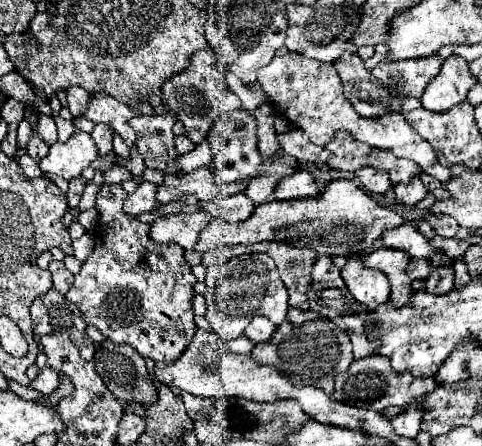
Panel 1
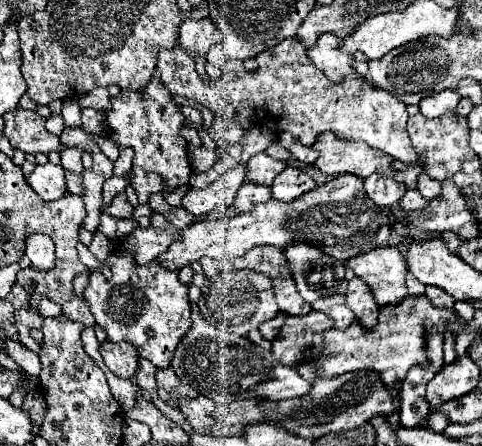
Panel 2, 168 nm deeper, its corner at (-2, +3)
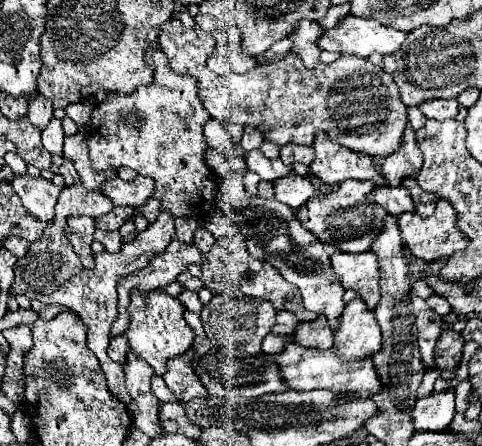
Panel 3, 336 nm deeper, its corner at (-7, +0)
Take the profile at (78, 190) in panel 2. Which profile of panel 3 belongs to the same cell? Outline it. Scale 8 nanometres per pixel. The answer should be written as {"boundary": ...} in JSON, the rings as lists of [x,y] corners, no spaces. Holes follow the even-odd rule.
{"boundary":[[[64,158],[64,164],[60,166],[60,174],[64,176],[64,182],[66,186],[72,186],[78,182],[78,174],[76,174],[76,168],[74,168],[74,162],[70,158]]]}

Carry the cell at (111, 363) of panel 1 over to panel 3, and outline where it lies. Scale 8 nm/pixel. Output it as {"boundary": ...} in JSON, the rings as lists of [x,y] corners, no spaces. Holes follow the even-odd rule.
{"boundary":[[[114,336],[114,338],[110,338],[110,344],[108,344],[108,356],[114,362],[124,364],[126,362],[128,348],[130,348],[130,344],[128,344],[128,338],[126,336]]]}

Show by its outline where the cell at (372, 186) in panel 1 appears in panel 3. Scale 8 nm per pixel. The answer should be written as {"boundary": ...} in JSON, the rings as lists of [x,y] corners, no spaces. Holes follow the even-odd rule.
{"boundary":[[[378,186],[374,188],[376,202],[392,216],[398,216],[402,212],[414,212],[414,202],[408,196],[408,188],[404,186]]]}

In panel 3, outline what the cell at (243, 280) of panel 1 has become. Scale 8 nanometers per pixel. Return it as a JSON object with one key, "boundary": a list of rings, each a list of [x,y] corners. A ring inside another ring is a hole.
{"boundary":[[[214,294],[210,304],[206,304],[200,312],[206,336],[220,346],[224,352],[232,352],[234,356],[256,356],[262,348],[264,336],[276,324],[276,310],[270,302],[262,298],[250,296],[226,296]]]}

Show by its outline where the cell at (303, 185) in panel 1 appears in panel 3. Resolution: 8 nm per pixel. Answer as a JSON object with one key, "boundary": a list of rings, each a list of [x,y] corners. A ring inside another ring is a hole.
{"boundary":[[[296,174],[278,178],[274,182],[274,190],[276,190],[276,200],[288,204],[294,210],[304,206],[310,198],[316,196],[316,188],[310,184],[310,180],[308,178],[300,178]]]}

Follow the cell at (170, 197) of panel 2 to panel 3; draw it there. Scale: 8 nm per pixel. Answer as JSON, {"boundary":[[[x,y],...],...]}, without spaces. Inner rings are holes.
{"boundary":[[[160,212],[156,222],[150,224],[144,232],[140,232],[132,242],[124,244],[122,250],[118,254],[110,254],[110,252],[102,252],[94,256],[94,270],[82,270],[80,274],[76,274],[76,278],[72,278],[68,284],[64,284],[60,290],[44,296],[44,294],[26,294],[30,300],[40,300],[42,304],[56,304],[56,306],[64,306],[68,310],[72,310],[76,316],[80,316],[80,320],[84,320],[86,326],[86,346],[94,352],[94,356],[100,360],[100,366],[106,374],[108,380],[108,388],[110,392],[124,404],[130,404],[130,394],[124,386],[124,372],[122,372],[122,364],[116,364],[108,358],[106,354],[106,346],[110,342],[110,326],[118,316],[116,310],[116,284],[120,278],[144,268],[152,256],[162,254],[166,250],[166,246],[176,238],[174,218],[168,212]]]}

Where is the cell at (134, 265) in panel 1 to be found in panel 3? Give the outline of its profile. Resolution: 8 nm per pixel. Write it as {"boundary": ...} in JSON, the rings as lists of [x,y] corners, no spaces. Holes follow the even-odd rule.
{"boundary":[[[154,290],[150,294],[132,292],[128,314],[130,314],[130,326],[126,330],[126,336],[132,346],[132,352],[144,358],[154,368],[156,376],[162,376],[166,372],[166,362],[170,358],[184,354],[194,342],[194,334],[184,320],[184,306],[180,304],[178,298],[172,298],[162,290]]]}

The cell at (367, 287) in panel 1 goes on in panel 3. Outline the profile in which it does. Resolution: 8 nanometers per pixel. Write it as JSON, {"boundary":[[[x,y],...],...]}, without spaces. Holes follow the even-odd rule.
{"boundary":[[[354,298],[342,312],[340,316],[340,326],[334,332],[334,346],[336,352],[340,354],[340,360],[344,362],[358,362],[362,358],[370,358],[376,352],[380,352],[382,346],[382,336],[380,336],[380,326],[374,318],[374,312],[366,308],[364,300],[360,302],[360,298]]]}

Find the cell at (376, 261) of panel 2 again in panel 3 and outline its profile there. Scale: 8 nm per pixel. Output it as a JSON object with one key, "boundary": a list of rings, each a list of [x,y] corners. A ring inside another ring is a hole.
{"boundary":[[[334,252],[330,256],[332,268],[344,290],[354,290],[358,298],[366,302],[370,310],[376,308],[380,300],[380,272],[374,252]]]}

